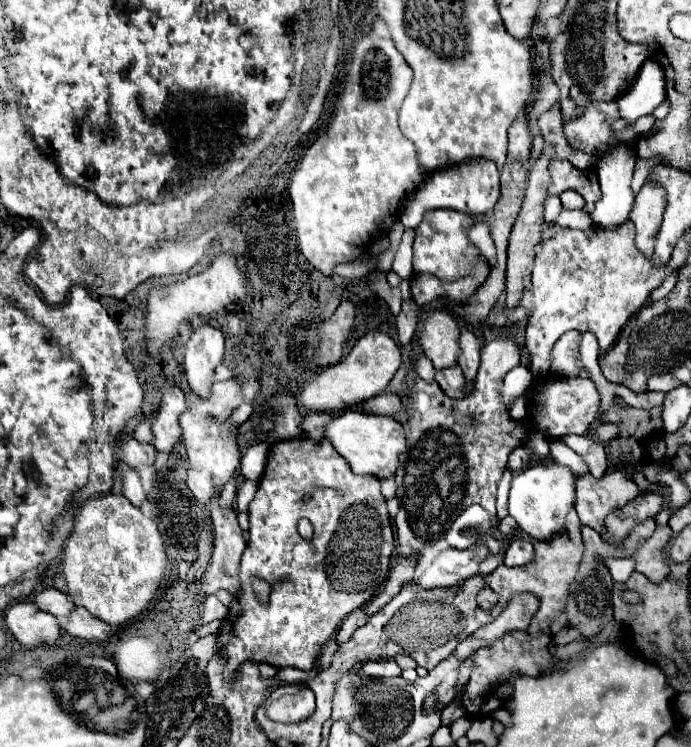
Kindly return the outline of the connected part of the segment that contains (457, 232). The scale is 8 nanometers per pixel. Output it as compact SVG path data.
M428 210L416 228L414 272L428 272L440 280L458 280L458 276L466 276L466 272L470 272L470 264L474 264L476 256L480 254L480 250L466 238L466 230L472 224L474 218L464 212Z

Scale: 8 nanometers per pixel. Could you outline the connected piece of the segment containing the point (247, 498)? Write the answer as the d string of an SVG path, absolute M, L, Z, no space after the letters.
M244 480L242 484L240 484L240 488L238 488L238 494L236 494L236 506L238 506L238 510L248 510L248 504L252 502L252 498L254 498L254 494L256 494L256 482L252 482L252 480Z

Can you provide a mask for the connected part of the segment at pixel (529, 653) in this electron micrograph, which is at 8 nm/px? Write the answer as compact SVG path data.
M515 631L497 639L490 648L480 648L470 656L474 670L470 676L470 682L464 686L462 694L462 706L472 718L484 718L486 712L492 712L500 708L510 692L512 692L512 678L516 676L540 676L542 670L546 670L552 662L552 656L548 654L552 634L544 632L540 636L532 636L526 631Z

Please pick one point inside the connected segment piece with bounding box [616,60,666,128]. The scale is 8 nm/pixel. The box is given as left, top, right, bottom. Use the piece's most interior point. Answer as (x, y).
(647, 92)

